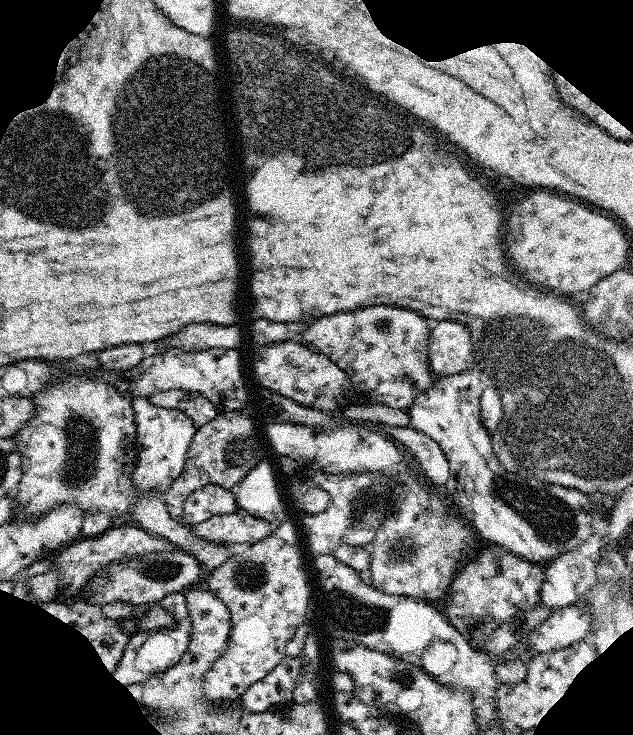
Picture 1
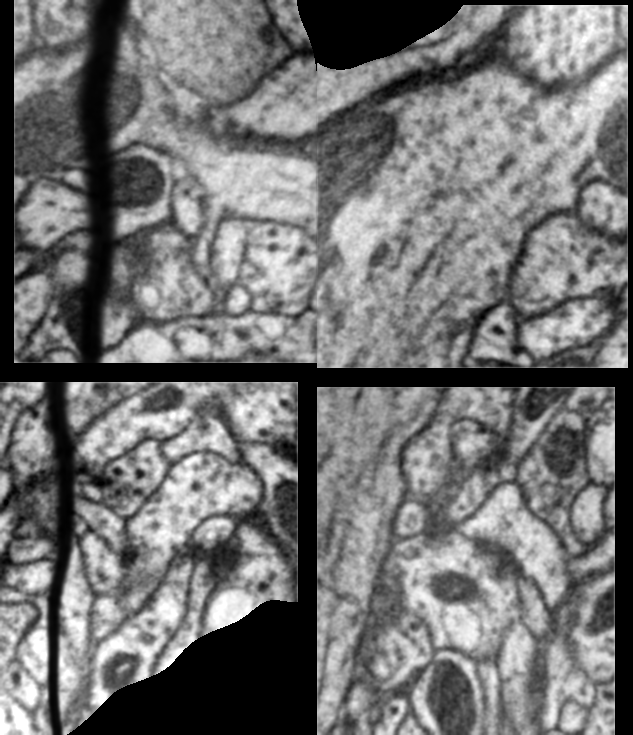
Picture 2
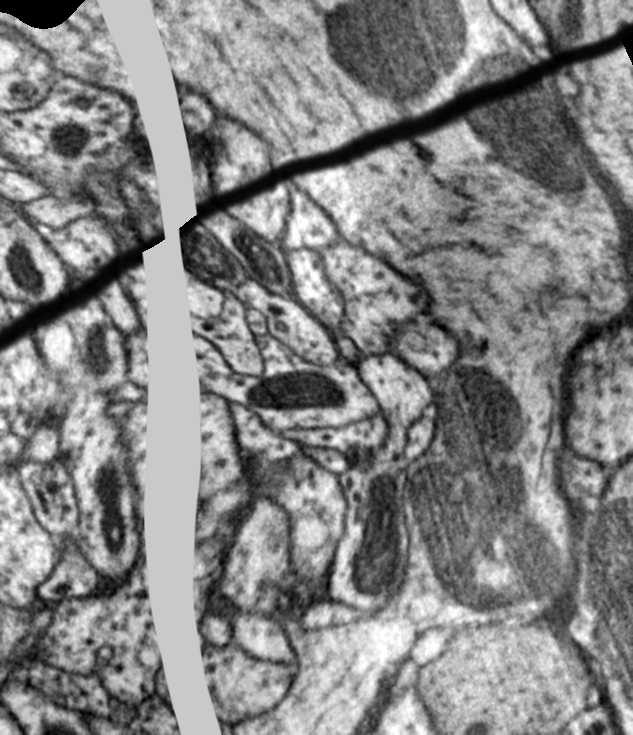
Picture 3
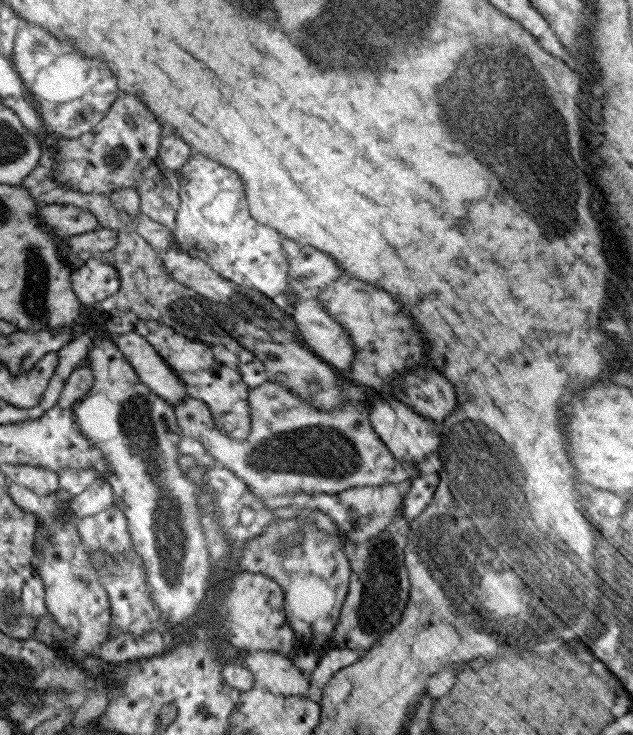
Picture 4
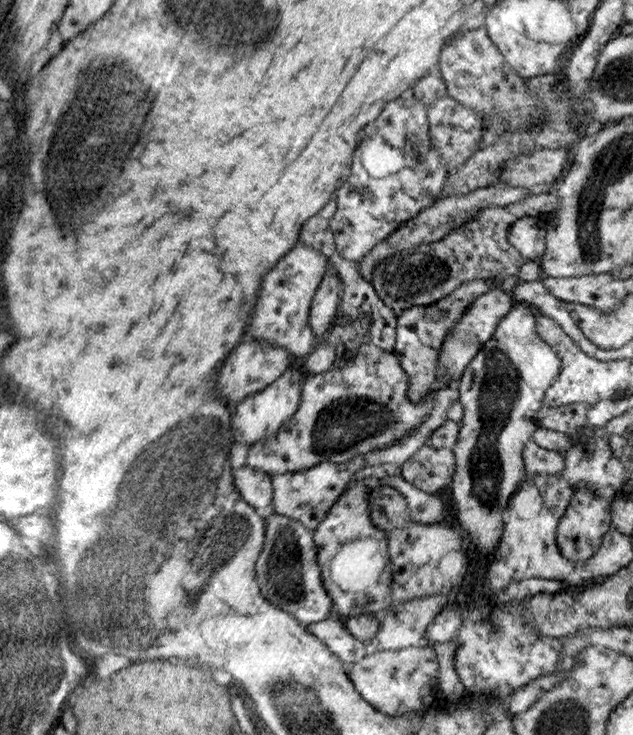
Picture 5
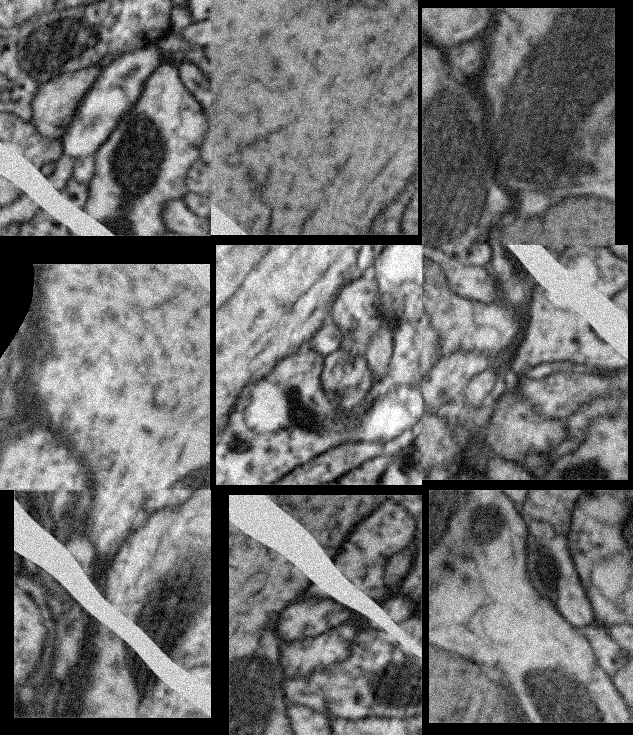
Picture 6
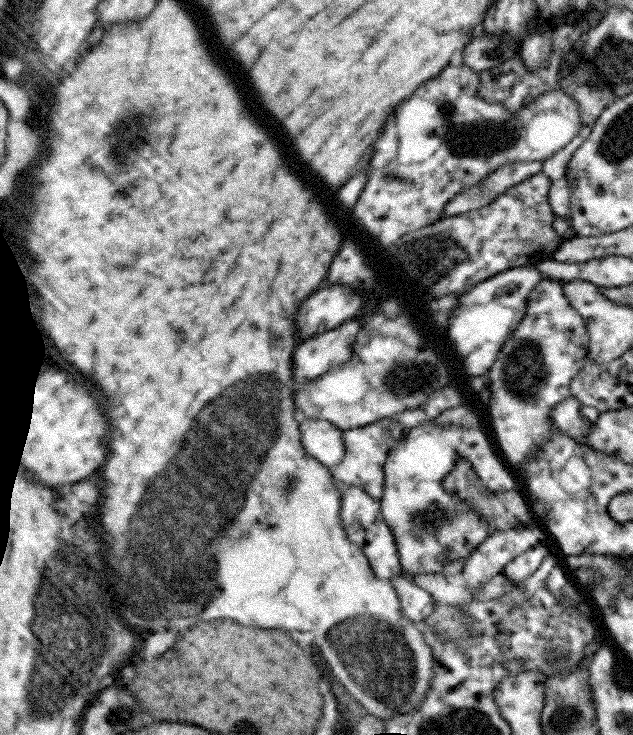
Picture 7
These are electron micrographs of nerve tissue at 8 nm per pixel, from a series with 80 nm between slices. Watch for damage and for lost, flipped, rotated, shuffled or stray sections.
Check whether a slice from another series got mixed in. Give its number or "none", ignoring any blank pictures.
none

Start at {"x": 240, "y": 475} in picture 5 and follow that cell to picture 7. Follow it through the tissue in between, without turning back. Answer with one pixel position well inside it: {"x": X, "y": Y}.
{"x": 326, "y": 441}

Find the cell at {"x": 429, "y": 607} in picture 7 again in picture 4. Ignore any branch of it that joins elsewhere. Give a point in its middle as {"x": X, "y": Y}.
{"x": 327, "y": 663}

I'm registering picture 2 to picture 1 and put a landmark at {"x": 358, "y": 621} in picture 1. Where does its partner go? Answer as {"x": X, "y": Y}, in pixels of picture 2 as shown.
{"x": 97, "y": 399}

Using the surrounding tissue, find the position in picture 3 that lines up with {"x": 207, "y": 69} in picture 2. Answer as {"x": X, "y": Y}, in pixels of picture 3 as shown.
{"x": 465, "y": 664}

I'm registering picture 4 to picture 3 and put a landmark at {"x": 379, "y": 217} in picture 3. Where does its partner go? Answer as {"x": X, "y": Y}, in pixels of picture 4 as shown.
{"x": 399, "y": 255}

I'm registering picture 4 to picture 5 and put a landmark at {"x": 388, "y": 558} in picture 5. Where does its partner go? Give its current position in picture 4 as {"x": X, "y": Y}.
{"x": 278, "y": 598}

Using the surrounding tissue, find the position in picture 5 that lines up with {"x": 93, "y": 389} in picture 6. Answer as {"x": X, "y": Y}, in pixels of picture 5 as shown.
{"x": 53, "y": 368}

